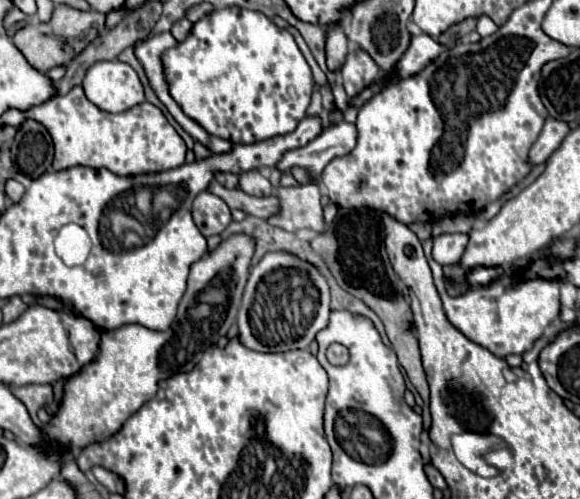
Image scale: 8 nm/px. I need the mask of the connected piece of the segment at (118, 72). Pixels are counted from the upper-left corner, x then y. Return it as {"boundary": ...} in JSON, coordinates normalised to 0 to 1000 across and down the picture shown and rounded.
{"boundary":[[[166,124],[141,164],[148,196],[179,224],[214,224],[248,204],[248,180],[234,144],[207,124]]]}

